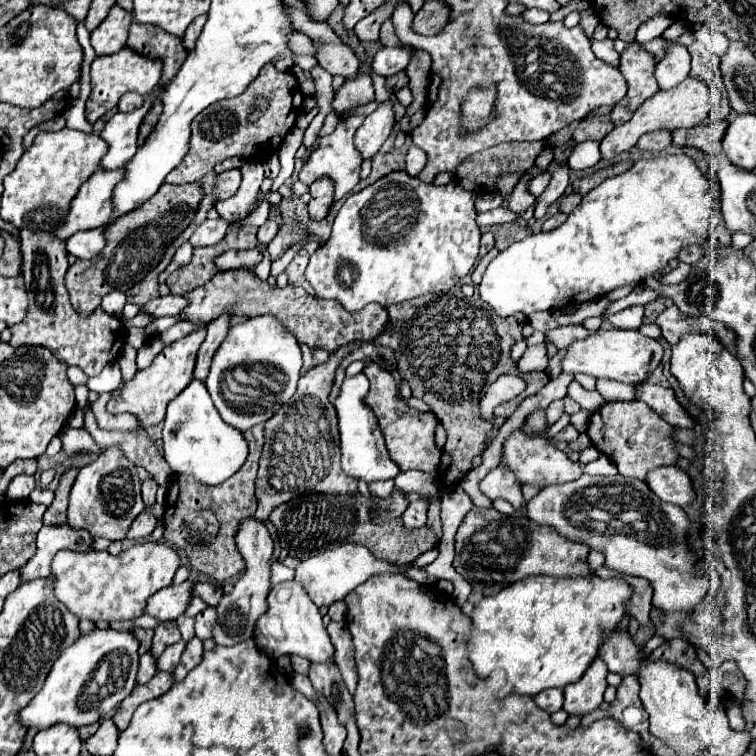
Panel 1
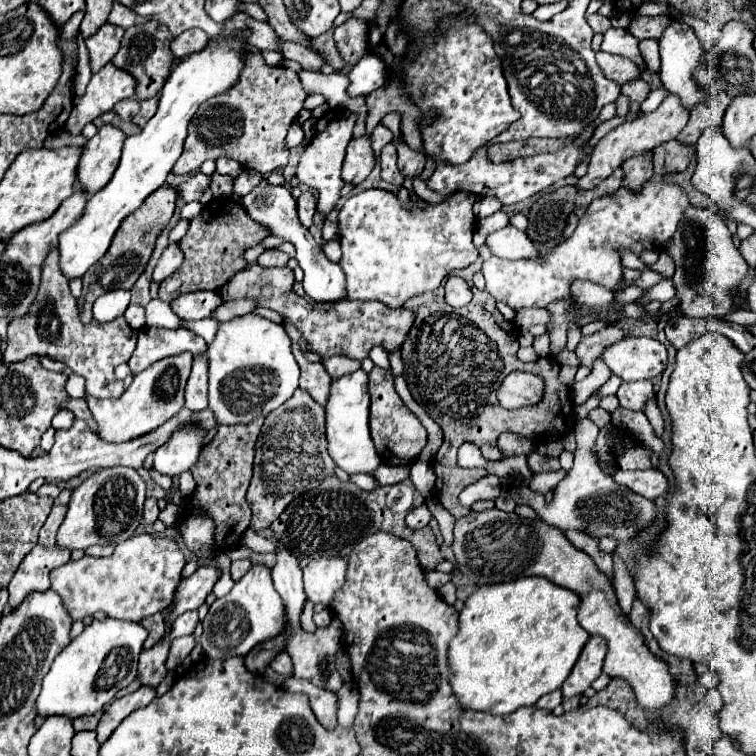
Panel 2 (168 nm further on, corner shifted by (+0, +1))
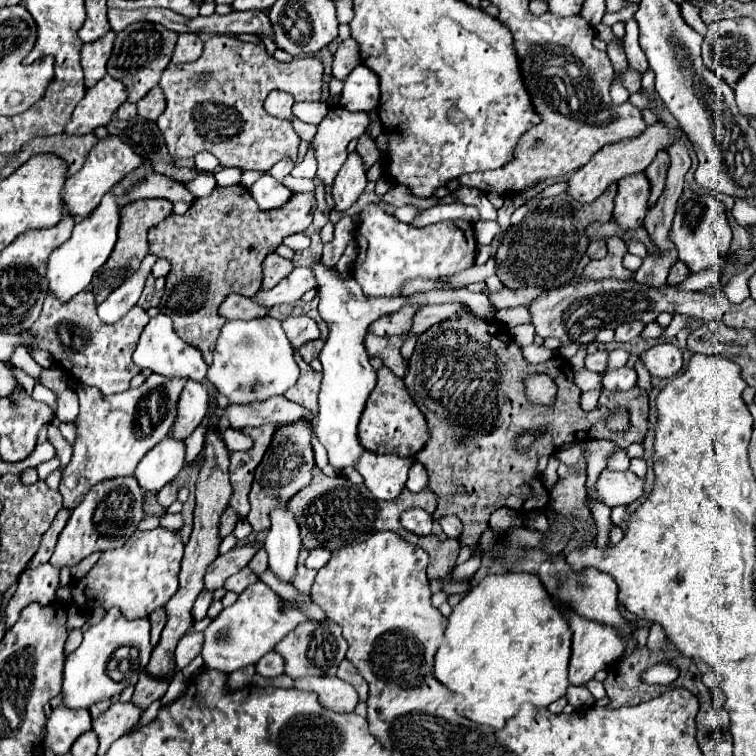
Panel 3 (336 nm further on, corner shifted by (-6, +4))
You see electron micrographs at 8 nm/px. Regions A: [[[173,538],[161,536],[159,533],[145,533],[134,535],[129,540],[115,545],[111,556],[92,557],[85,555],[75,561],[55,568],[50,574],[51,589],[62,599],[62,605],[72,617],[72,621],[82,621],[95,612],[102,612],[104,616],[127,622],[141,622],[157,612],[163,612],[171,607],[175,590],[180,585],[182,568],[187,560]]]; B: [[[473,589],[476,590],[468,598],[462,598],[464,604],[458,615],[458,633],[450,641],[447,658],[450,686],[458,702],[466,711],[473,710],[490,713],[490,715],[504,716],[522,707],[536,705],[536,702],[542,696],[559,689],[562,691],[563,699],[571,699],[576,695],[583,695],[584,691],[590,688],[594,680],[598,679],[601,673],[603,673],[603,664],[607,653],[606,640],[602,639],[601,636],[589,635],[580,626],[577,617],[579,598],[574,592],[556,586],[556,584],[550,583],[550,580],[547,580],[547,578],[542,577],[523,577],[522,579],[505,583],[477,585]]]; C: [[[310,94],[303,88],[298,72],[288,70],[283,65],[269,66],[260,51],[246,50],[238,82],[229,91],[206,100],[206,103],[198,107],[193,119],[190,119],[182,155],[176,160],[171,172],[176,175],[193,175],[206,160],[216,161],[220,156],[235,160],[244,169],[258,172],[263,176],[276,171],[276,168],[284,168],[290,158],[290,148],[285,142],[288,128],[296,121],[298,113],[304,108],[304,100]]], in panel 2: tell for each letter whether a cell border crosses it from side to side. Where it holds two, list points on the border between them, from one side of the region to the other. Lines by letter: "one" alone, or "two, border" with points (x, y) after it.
A: one
B: two, border (589, 635), (581, 648), (576, 662), (561, 684), (561, 688)
C: one

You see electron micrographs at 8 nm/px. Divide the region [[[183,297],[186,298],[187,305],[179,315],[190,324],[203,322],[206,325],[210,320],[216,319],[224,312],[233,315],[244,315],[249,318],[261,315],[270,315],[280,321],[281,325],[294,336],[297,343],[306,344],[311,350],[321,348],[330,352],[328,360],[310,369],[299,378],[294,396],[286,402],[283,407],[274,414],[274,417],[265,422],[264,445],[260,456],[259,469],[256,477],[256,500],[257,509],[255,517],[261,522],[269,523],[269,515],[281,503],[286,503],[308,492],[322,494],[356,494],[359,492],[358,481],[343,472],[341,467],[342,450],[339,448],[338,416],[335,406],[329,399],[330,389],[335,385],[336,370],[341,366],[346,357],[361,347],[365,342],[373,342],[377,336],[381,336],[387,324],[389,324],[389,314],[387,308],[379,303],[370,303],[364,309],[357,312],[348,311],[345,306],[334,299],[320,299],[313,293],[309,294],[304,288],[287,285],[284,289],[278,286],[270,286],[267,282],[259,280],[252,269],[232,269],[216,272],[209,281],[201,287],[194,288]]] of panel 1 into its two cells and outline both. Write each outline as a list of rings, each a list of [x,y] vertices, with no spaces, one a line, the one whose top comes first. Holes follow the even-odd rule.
[[[249,268],[218,270],[205,285],[192,289],[183,297],[186,298],[187,305],[179,315],[190,324],[203,322],[207,325],[210,320],[216,319],[224,312],[249,318],[270,315],[280,321],[298,344],[304,343],[311,350],[321,348],[326,352],[337,352],[337,349],[346,344],[357,341],[373,342],[389,324],[387,308],[379,303],[370,303],[361,311],[350,312],[339,301],[320,299],[300,286],[287,285],[284,289],[272,287],[259,280]]]
[[[365,341],[346,344],[330,352],[328,360],[299,378],[294,396],[265,422],[264,445],[256,477],[257,509],[255,517],[269,523],[269,515],[281,503],[308,492],[322,494],[356,494],[358,481],[343,472],[339,448],[338,416],[329,399],[335,385],[336,370],[346,357]]]

